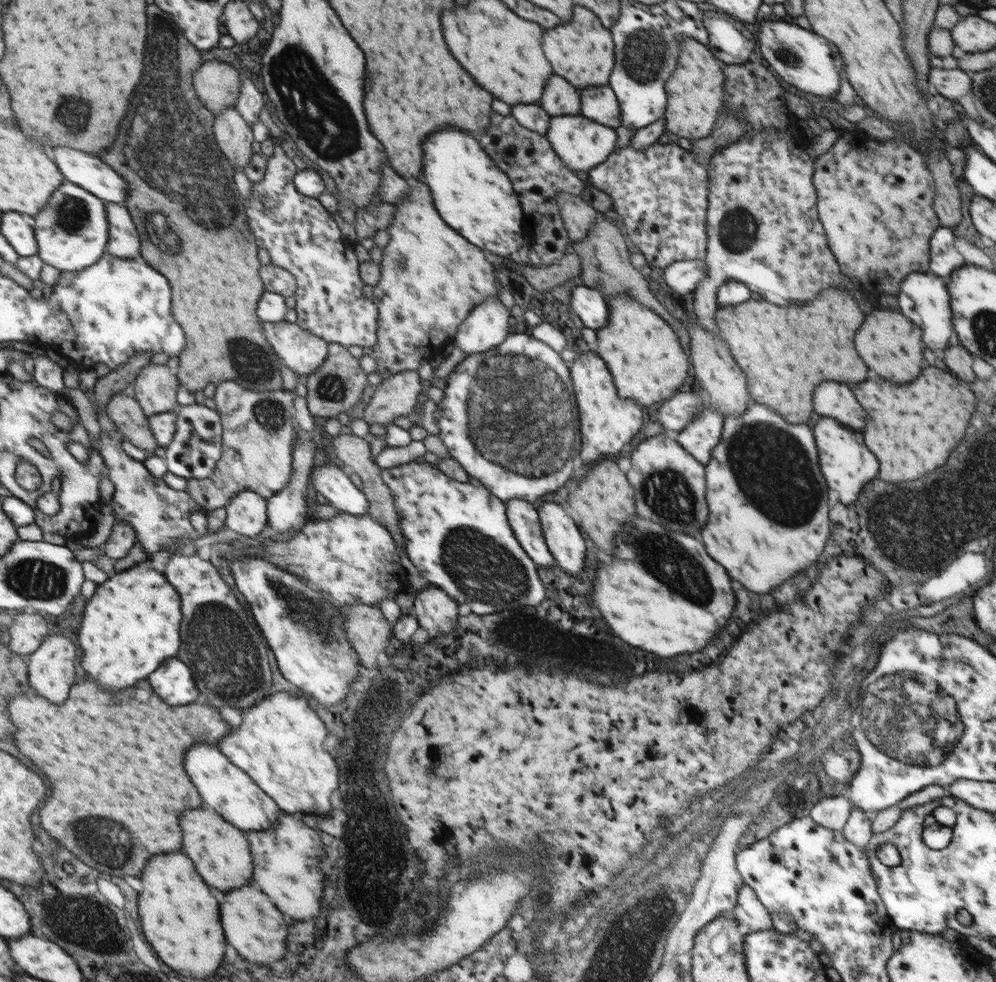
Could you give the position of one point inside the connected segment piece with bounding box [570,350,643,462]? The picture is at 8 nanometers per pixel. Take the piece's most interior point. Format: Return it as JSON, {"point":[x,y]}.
{"point":[609,422]}

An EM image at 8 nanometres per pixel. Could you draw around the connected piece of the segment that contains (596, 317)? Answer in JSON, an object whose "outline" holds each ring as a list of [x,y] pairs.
{"outline":[[[577,285],[570,291],[571,310],[581,320],[585,328],[596,331],[606,325],[608,308],[604,301],[605,295],[592,288]]]}

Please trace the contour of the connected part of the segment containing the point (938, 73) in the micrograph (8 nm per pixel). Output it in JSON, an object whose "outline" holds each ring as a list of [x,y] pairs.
{"outline":[[[929,68],[928,85],[933,93],[939,94],[945,99],[957,103],[960,98],[965,96],[971,86],[971,75],[961,69],[938,69]]]}

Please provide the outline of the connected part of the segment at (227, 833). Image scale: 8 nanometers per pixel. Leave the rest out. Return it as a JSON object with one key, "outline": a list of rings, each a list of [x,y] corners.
{"outline":[[[195,808],[183,812],[183,832],[185,832],[183,850],[187,852],[187,856],[195,860],[195,866],[199,868],[199,872],[203,872],[207,884],[223,892],[229,892],[243,884],[251,884],[253,856],[249,846],[250,839],[243,829],[231,824],[215,810]]]}

